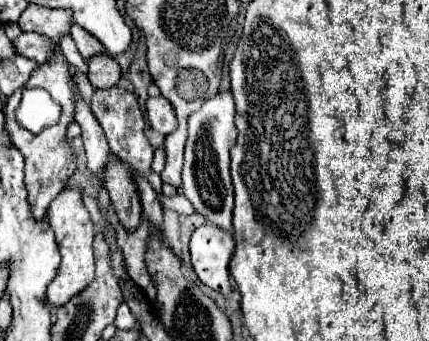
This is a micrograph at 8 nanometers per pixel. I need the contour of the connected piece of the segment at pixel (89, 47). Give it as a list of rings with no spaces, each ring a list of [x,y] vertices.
[[[73,24],[73,26],[71,26],[71,36],[73,36],[73,40],[75,40],[75,44],[77,44],[77,48],[79,48],[79,52],[81,52],[81,56],[83,56],[85,60],[89,60],[91,56],[103,52],[101,42],[97,42],[97,40],[95,40],[87,30],[83,30],[81,26]]]

